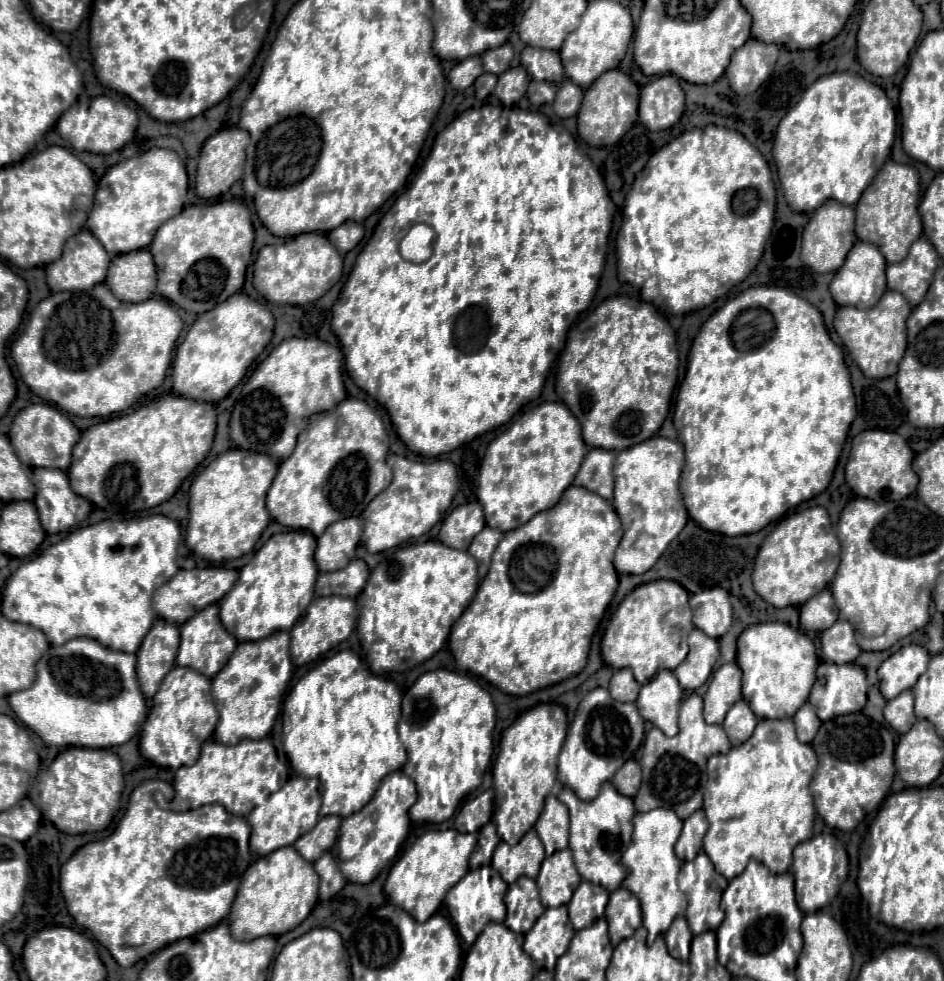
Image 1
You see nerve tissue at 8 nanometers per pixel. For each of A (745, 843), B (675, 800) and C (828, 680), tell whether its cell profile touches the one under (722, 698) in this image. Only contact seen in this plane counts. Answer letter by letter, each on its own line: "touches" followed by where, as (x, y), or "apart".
A: apart
B: touches (702, 713)
C: apart

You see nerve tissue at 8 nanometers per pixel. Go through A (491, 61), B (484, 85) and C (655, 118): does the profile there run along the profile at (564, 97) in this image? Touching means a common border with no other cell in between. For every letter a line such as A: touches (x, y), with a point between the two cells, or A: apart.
A: apart
B: apart
C: apart

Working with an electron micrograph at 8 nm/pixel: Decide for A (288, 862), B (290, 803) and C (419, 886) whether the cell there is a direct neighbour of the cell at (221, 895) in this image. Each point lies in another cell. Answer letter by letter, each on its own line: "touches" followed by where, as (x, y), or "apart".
A: touches (237, 889)
B: touches (249, 837)
C: apart

